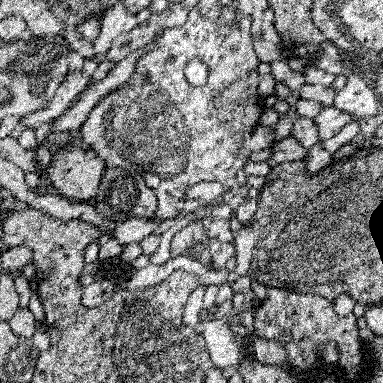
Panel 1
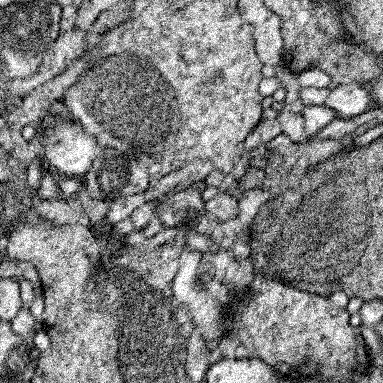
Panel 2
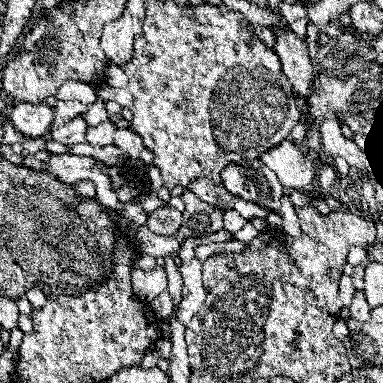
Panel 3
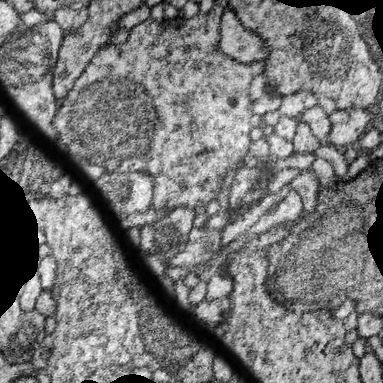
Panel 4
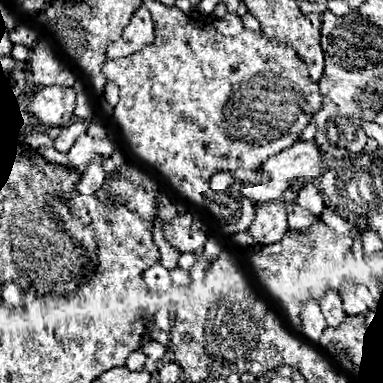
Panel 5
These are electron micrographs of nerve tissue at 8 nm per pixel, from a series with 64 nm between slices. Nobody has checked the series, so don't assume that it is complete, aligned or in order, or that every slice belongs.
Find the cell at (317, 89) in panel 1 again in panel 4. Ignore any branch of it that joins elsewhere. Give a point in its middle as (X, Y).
(316, 120)

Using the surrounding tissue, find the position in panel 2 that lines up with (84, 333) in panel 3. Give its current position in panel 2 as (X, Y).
(297, 326)

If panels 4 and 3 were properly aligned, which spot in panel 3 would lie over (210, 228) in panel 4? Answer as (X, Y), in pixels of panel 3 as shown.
(166, 211)

